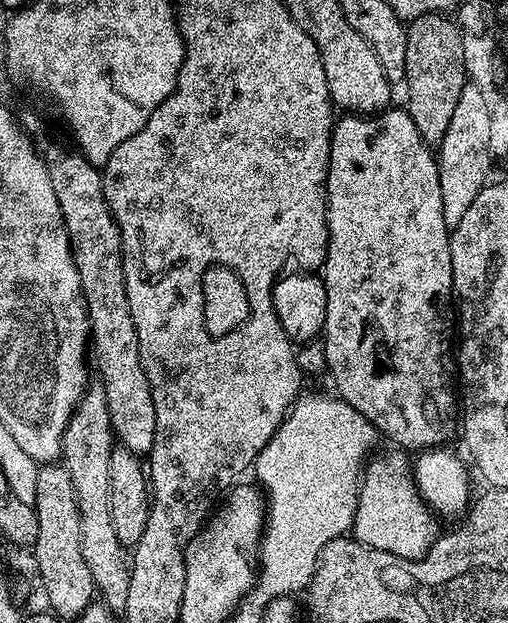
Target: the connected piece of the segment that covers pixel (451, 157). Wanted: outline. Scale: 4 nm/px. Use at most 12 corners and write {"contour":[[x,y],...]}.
{"contour":[[467,81],[437,147],[452,230],[486,183],[490,116]]}

